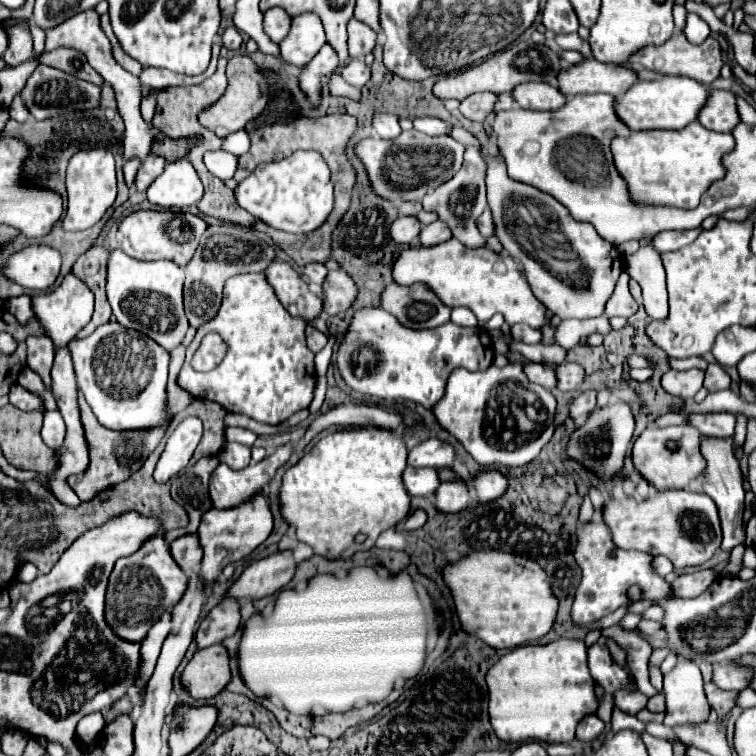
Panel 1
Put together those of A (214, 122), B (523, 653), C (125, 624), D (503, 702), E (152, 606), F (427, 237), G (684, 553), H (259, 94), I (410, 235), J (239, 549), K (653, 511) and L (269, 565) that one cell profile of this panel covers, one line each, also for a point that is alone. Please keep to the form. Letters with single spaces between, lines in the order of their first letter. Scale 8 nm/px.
A H
B D
C E
F
G K
I
J
L

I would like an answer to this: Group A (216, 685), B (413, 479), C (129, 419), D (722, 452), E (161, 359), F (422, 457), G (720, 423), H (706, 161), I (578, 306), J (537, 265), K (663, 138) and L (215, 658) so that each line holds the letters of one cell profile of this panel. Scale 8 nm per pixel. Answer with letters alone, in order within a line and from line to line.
A L
B
C E
D
F
G
H K
I J

